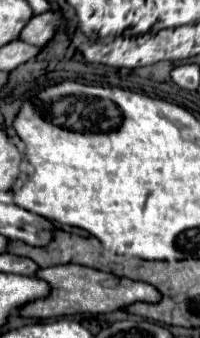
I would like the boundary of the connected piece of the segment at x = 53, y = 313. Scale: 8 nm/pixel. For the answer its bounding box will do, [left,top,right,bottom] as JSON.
[18,265,160,319]

